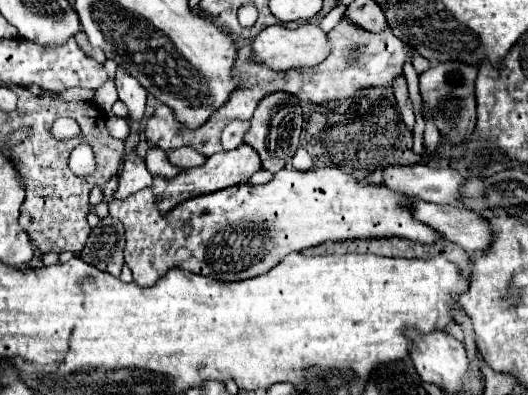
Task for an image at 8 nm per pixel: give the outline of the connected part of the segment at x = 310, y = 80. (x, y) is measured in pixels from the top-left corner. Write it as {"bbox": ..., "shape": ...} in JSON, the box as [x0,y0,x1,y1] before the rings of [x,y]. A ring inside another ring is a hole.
{"bbox":[145,17,413,157],"shape":[[[345,17],[339,21],[339,25],[333,31],[329,31],[329,41],[333,45],[333,51],[321,65],[315,65],[311,69],[289,69],[289,71],[271,71],[271,69],[265,69],[265,65],[257,65],[255,61],[247,59],[247,43],[241,45],[239,59],[235,63],[235,73],[241,75],[241,87],[233,93],[233,97],[229,97],[229,101],[221,109],[213,113],[209,121],[199,129],[191,131],[175,121],[175,115],[167,105],[161,105],[145,125],[147,139],[165,151],[187,145],[197,149],[205,157],[211,157],[213,153],[221,151],[221,129],[231,119],[251,119],[261,97],[267,97],[269,93],[275,93],[275,91],[285,91],[299,97],[301,101],[325,103],[325,101],[351,97],[367,87],[391,87],[393,79],[403,71],[405,59],[413,55],[411,49],[405,43],[401,43],[389,29],[383,31],[381,35],[375,35],[361,27],[351,25]]]}

